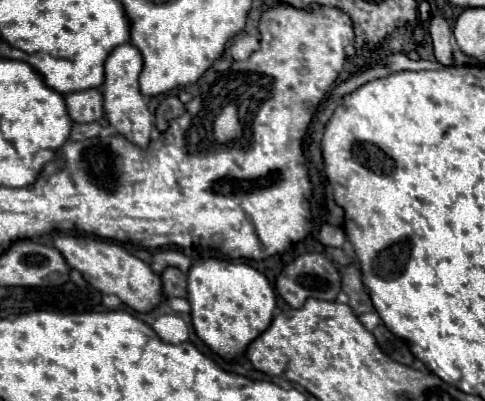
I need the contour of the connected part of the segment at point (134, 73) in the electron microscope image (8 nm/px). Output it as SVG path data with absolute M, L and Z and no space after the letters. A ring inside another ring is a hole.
M126 42L118 48L114 48L114 52L108 56L106 60L106 80L102 84L102 94L104 94L104 112L108 122L130 142L138 144L140 148L146 148L150 142L150 134L152 134L152 114L140 94L140 86L138 86L138 76L142 72L142 54L140 50Z

